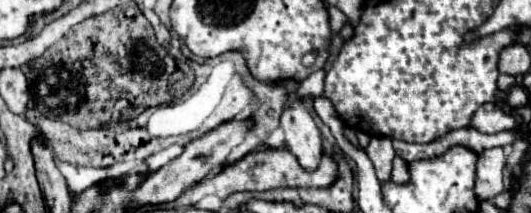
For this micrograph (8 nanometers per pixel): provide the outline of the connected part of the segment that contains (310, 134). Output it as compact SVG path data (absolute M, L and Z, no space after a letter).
M288 98L282 114L282 128L286 134L286 148L296 156L304 170L312 172L322 158L322 134L314 124L312 114L300 100Z

